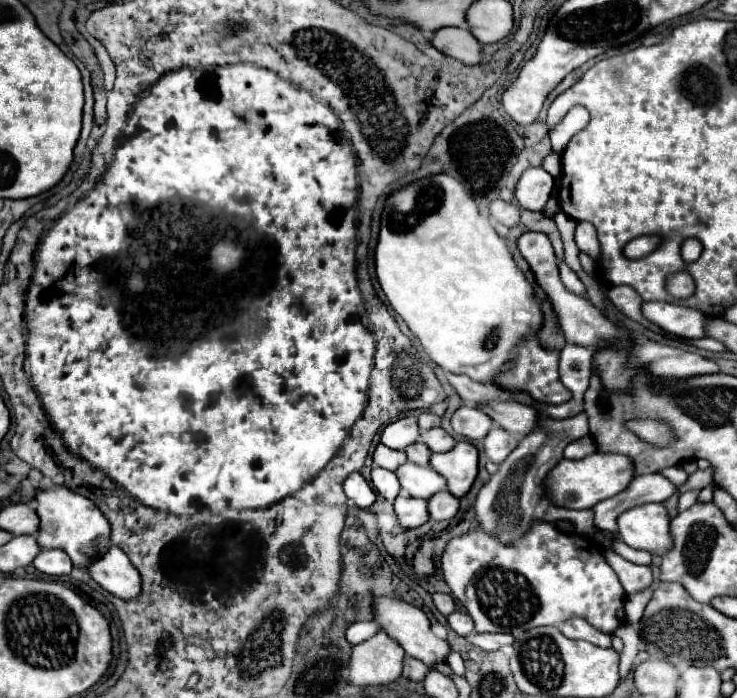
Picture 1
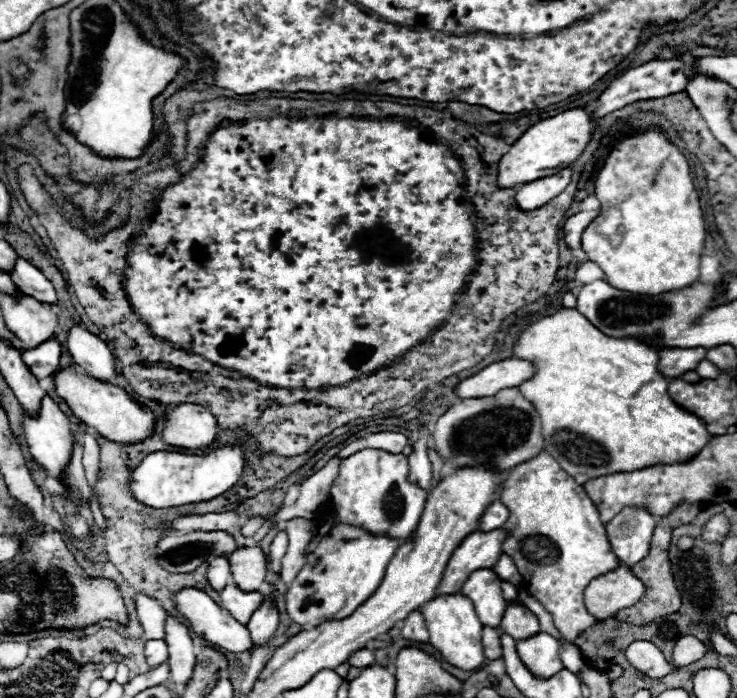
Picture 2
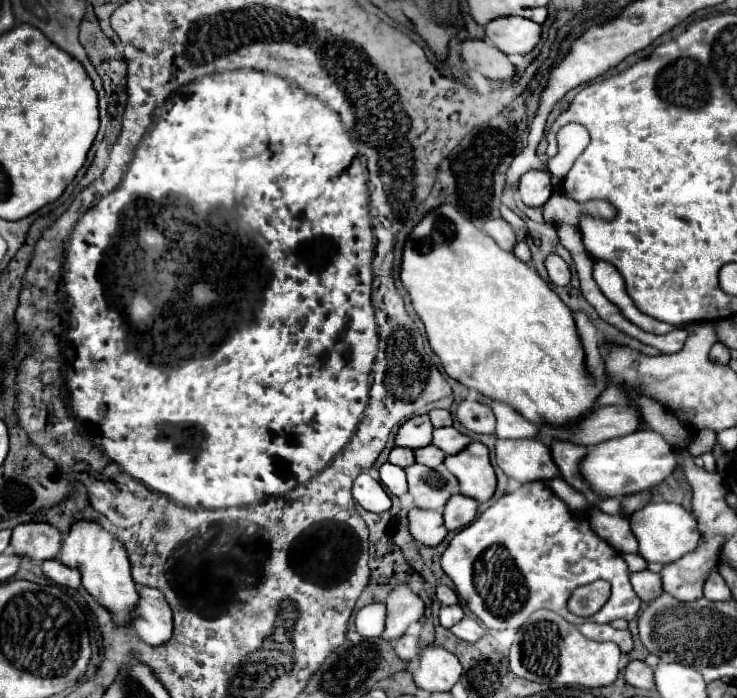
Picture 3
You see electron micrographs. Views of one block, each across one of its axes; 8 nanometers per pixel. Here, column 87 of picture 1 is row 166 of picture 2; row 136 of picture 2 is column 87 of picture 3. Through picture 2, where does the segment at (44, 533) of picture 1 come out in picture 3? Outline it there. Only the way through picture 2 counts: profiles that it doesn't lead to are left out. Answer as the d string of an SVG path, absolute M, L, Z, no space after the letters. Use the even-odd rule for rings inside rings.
M78 520L70 526L70 532L62 540L62 548L58 560L70 568L78 568L82 574L82 586L116 616L118 624L124 624L132 616L132 604L138 602L136 582L130 574L130 562L124 552L124 544L108 530L104 530L98 522Z

